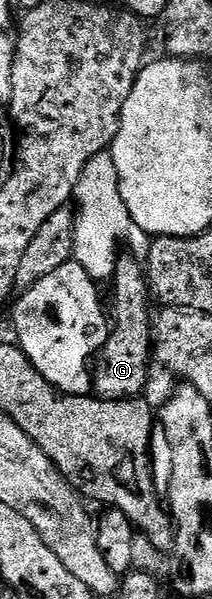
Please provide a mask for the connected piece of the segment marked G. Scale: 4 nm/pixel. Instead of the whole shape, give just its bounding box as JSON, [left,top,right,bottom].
[91,254,152,400]

